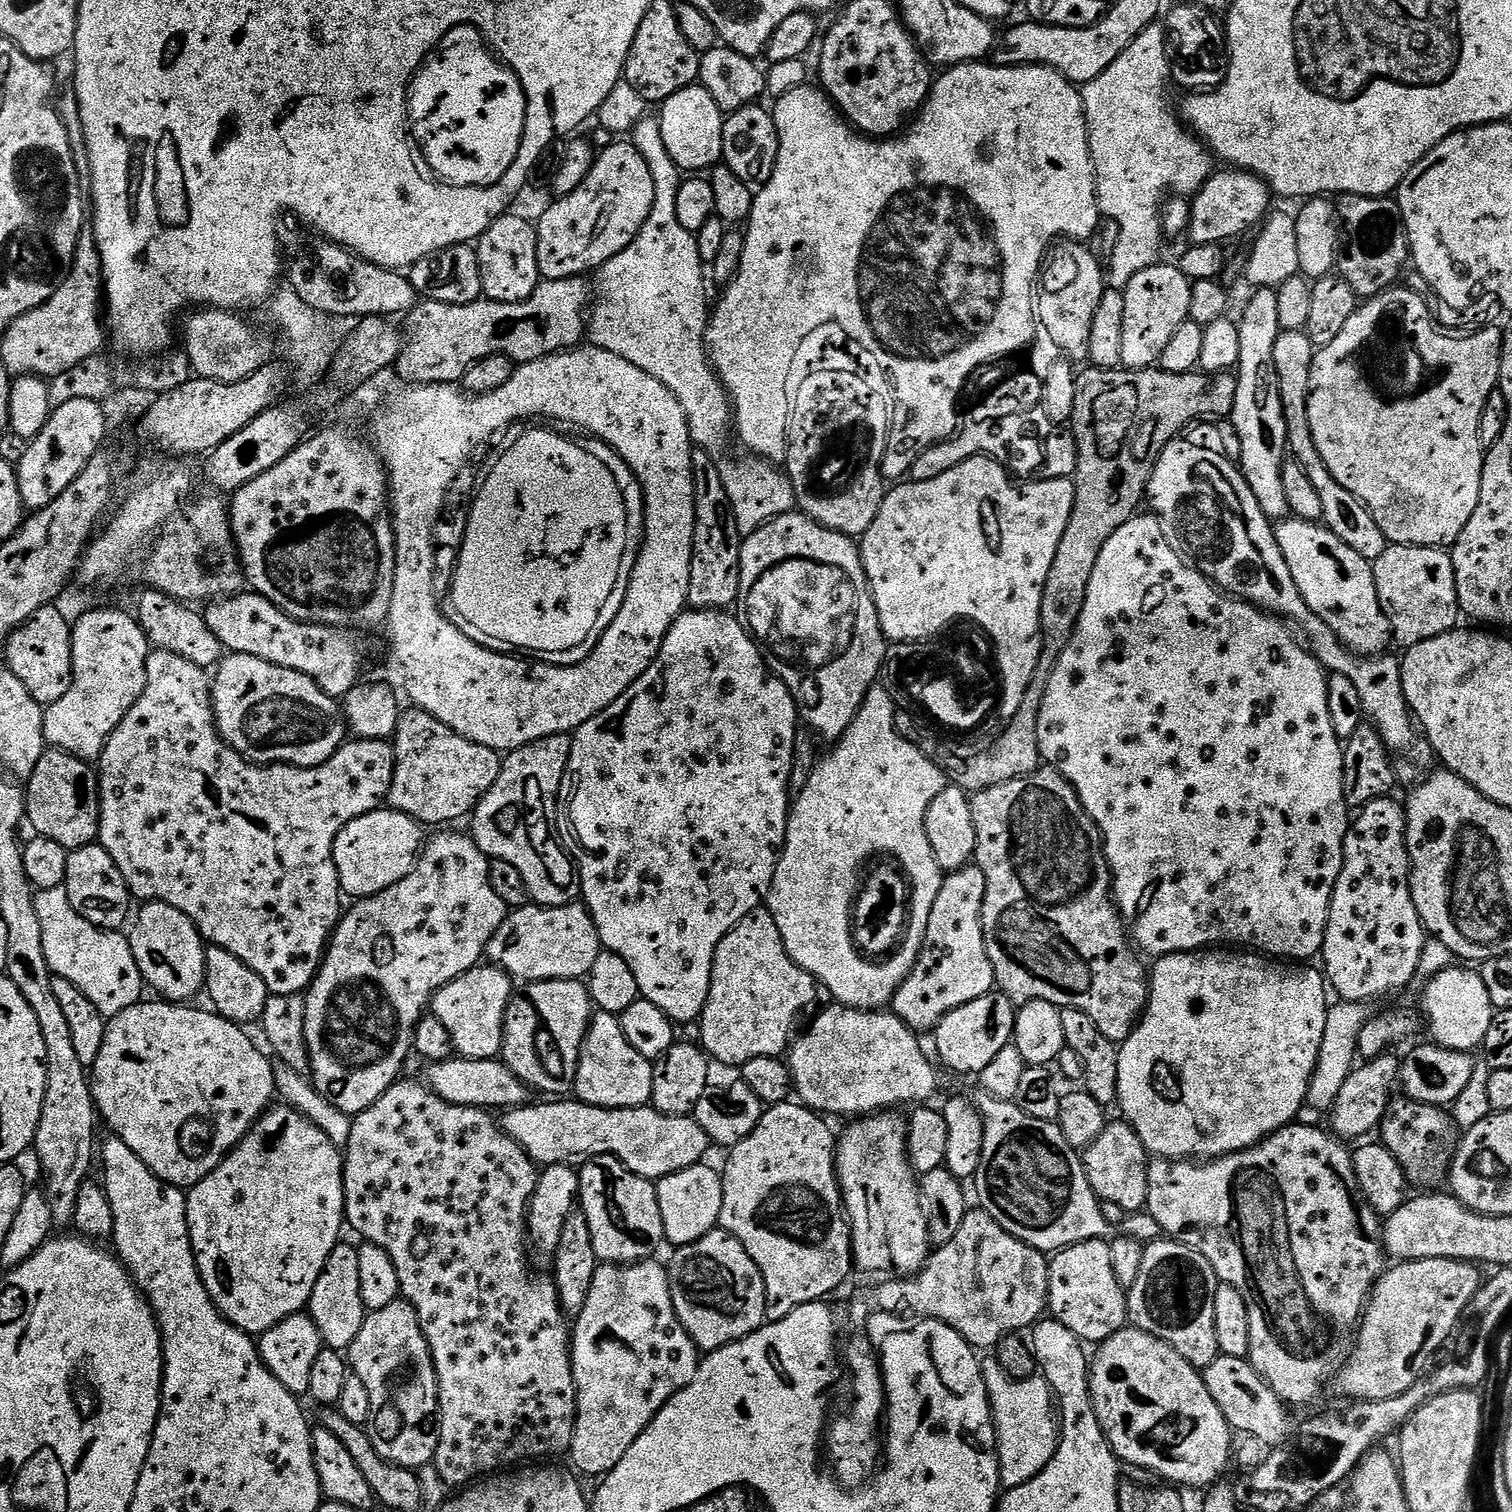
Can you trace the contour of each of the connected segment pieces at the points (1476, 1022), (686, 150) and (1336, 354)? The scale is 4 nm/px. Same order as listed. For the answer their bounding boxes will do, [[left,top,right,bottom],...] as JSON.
[[1422,966,1493,1053],[658,83,726,174],[1308,286,1504,549]]

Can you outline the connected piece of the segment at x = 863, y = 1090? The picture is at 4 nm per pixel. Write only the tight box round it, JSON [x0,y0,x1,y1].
[786,1003,940,1118]

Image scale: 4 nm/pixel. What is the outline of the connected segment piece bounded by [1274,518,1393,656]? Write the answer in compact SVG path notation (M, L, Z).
M1285 518L1275 525L1278 550L1282 550L1282 558L1286 558L1286 566L1290 566L1290 578L1294 578L1294 586L1302 594L1306 606L1334 630L1334 634L1351 652L1357 656L1378 656L1389 651L1388 644L1393 643L1392 627L1378 602L1378 586L1374 586L1372 561L1362 558L1355 550L1350 550L1338 534L1325 528L1323 523L1315 520L1297 520Z

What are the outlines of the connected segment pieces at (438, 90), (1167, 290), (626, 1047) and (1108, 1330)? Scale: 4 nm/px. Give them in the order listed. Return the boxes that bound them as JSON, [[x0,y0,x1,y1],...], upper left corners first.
[[409,25,525,188],[1122,262,1193,370],[574,1011,653,1108],[1048,1239,1129,1346]]

